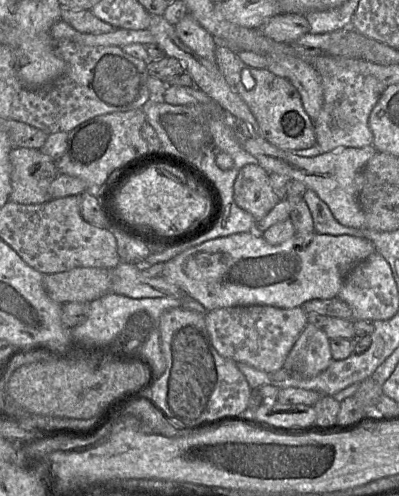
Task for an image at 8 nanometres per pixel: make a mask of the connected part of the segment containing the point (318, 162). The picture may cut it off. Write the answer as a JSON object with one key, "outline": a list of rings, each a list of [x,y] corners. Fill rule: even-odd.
{"outline":[[[261,136],[251,137],[240,141],[245,151],[254,156],[258,164],[268,174],[278,173],[290,179],[303,183],[311,189],[328,205],[335,219],[343,226],[352,228],[366,228],[365,214],[358,200],[360,189],[360,175],[367,161],[377,153],[373,145],[362,148],[345,147],[330,152],[320,153],[316,156],[303,157],[288,150],[282,150]]]}

